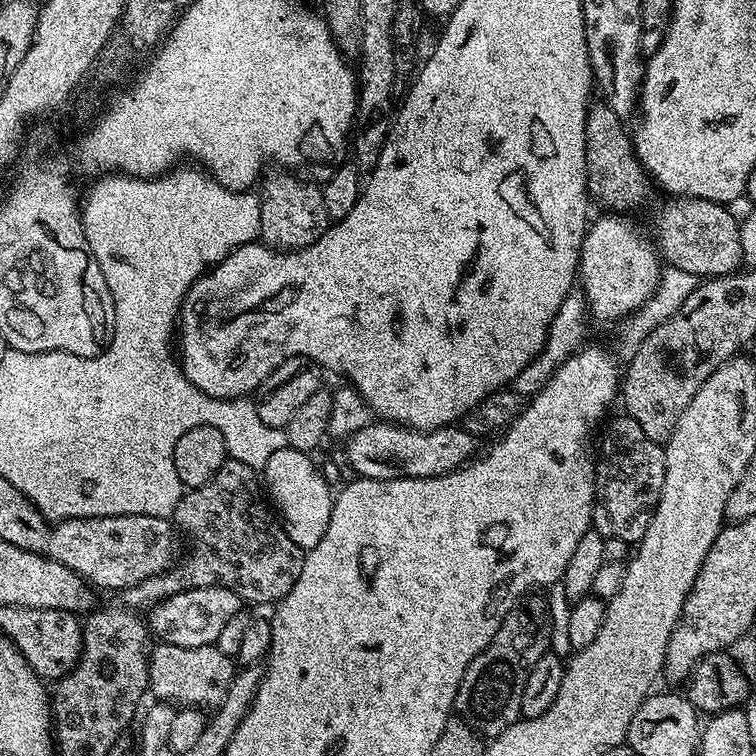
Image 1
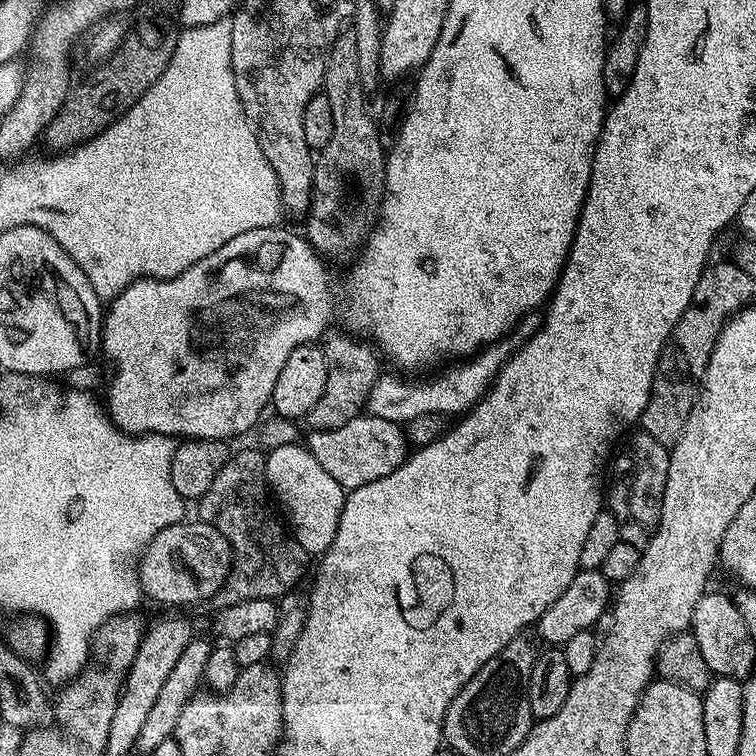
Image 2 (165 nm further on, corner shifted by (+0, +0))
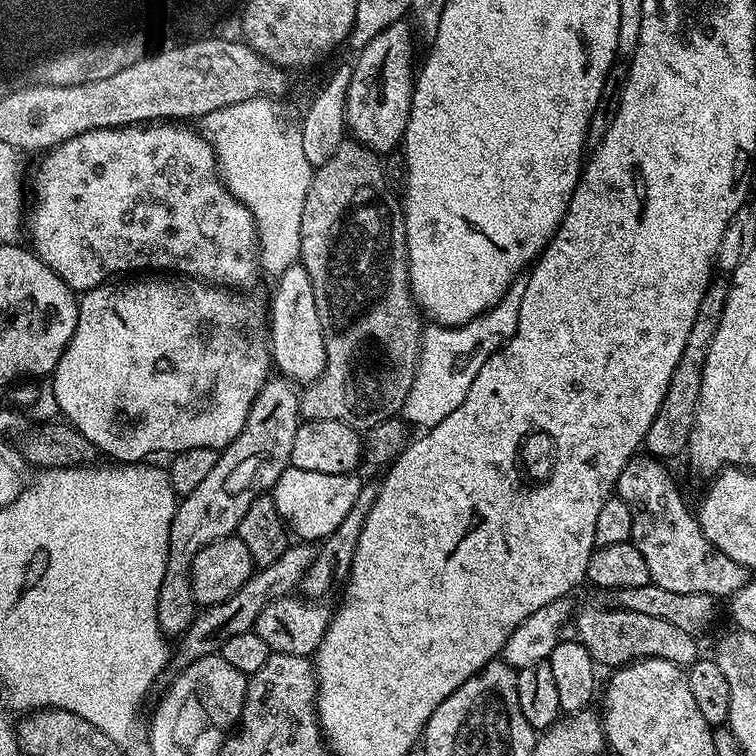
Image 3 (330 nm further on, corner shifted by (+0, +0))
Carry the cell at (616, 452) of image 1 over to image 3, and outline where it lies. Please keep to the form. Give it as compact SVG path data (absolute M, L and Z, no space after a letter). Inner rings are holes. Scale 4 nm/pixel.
M637 454L626 462L622 474L616 480L615 495L630 506L632 519L632 538L630 543L642 554L646 561L646 570L650 570L650 581L664 590L674 594L706 594L715 598L731 598L742 586L746 586L750 579L747 568L743 568L734 558L726 558L722 550L718 550L702 534L700 524L696 521L693 509L684 505L680 492L676 489L676 480L663 468L661 461L651 454Z

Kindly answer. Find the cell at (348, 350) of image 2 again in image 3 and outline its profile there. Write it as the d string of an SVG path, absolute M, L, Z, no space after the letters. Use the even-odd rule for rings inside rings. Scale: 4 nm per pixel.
M345 138L334 150L334 158L330 158L322 167L315 169L310 186L304 193L304 209L302 210L302 234L300 235L300 258L306 274L310 274L310 286L314 286L314 302L318 306L318 318L322 322L324 341L326 342L326 366L322 374L307 385L299 393L300 414L304 420L337 420L350 424L357 430L365 430L384 419L395 417L401 411L410 392L414 380L416 363L419 360L420 335L422 331L422 313L412 299L410 282L408 281L408 247L406 246L406 230L404 229L404 209L401 201L392 193L393 185L383 176L381 157L351 138Z

